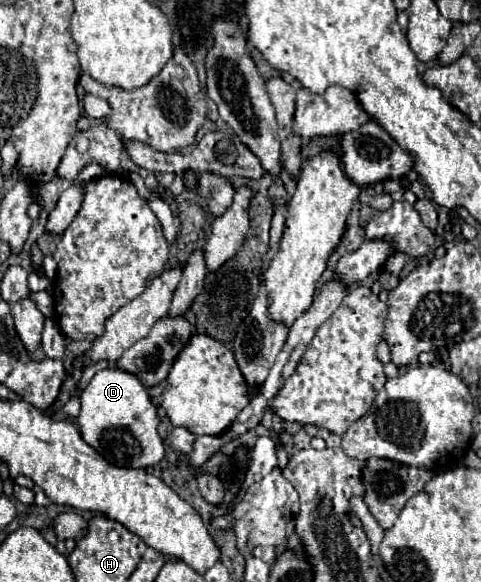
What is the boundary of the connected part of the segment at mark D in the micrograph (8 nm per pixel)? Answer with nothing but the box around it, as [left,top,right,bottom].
[77,367,165,467]

